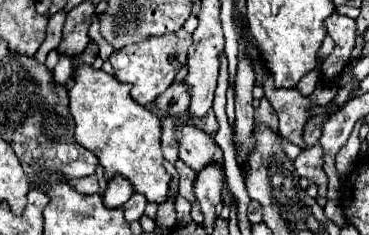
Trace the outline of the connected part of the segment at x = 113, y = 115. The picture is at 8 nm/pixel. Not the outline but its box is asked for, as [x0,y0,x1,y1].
[68,66,170,204]

